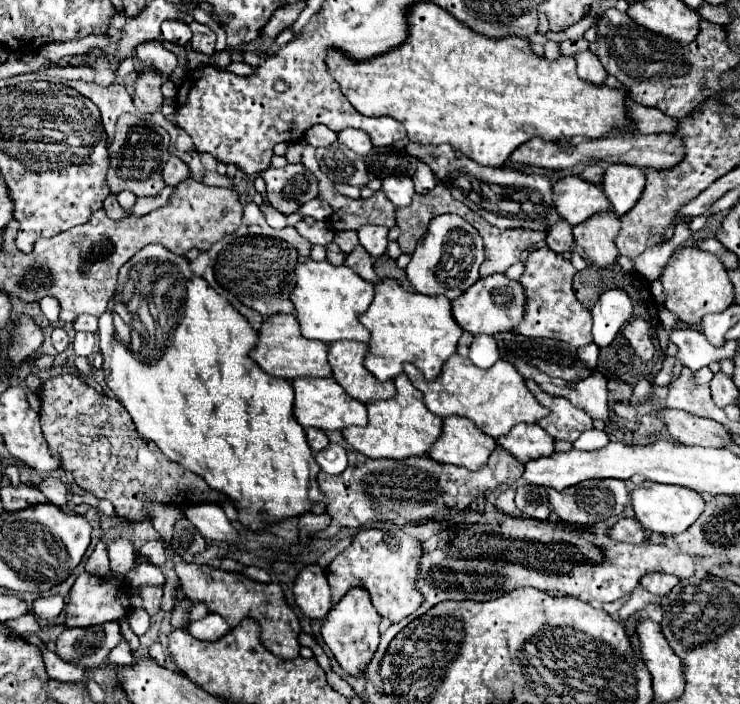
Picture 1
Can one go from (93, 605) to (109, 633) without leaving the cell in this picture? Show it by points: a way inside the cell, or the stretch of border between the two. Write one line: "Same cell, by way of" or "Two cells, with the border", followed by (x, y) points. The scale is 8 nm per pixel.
Two cells, with the border (67, 627), (79, 628), (97, 626), (111, 621), (119, 621), (119, 625), (121, 626), (121, 635)

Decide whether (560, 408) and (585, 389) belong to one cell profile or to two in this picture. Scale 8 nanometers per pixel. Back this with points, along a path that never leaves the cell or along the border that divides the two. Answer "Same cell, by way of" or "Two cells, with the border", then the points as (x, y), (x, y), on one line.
Two cells, with the border (542, 390), (553, 394), (555, 397), (567, 398), (567, 401), (587, 412), (593, 419)

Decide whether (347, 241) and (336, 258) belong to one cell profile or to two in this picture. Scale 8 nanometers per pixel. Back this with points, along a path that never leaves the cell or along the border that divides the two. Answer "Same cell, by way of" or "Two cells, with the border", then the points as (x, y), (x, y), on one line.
Two cells, with the border (334, 241), (340, 247), (340, 250), (342, 250), (342, 252), (345, 252), (347, 255)

